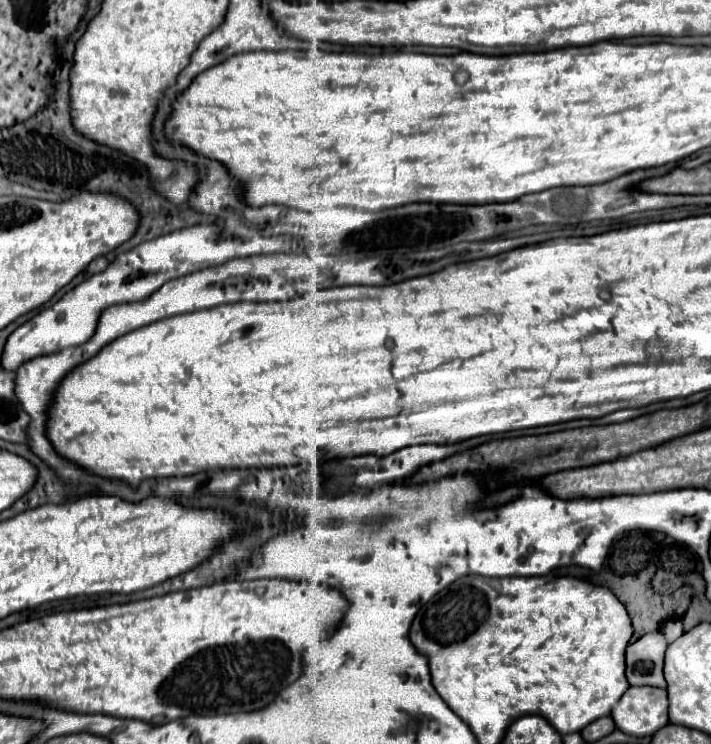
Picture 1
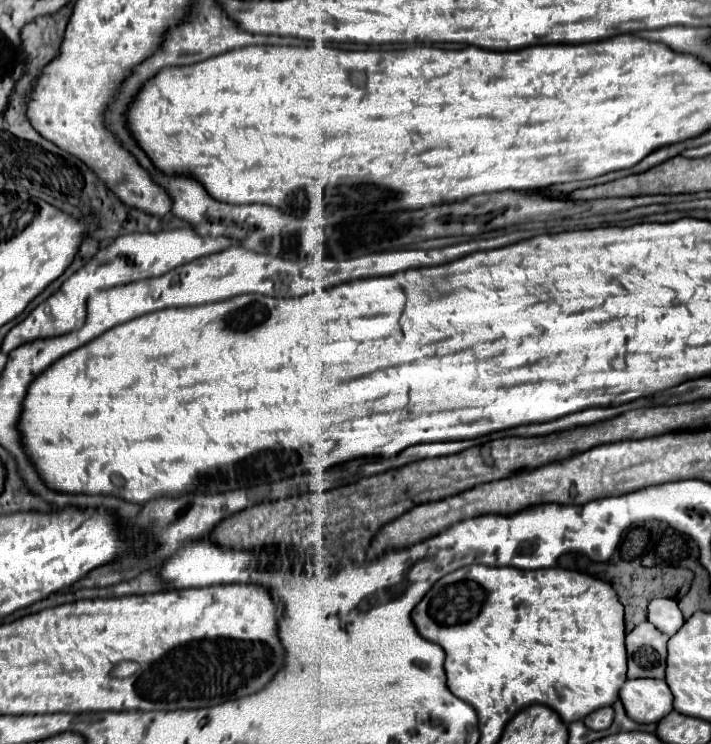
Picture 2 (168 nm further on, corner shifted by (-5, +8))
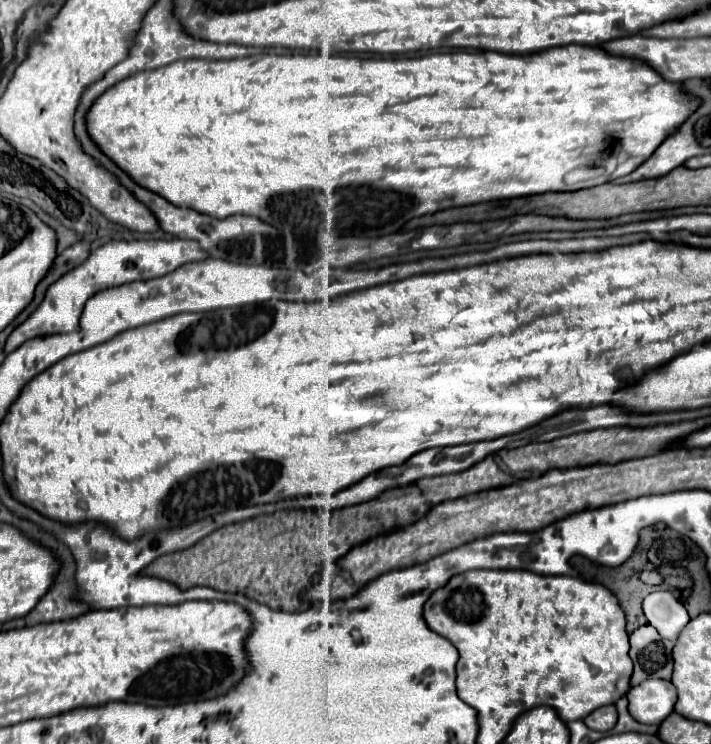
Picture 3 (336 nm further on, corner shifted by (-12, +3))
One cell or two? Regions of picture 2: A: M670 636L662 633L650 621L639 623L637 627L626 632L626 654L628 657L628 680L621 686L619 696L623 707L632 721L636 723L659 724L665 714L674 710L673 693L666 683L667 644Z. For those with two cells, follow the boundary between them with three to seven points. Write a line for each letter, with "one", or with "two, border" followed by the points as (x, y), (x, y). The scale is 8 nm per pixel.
A: two, border (628, 680), (640, 677), (661, 678), (665, 680)

